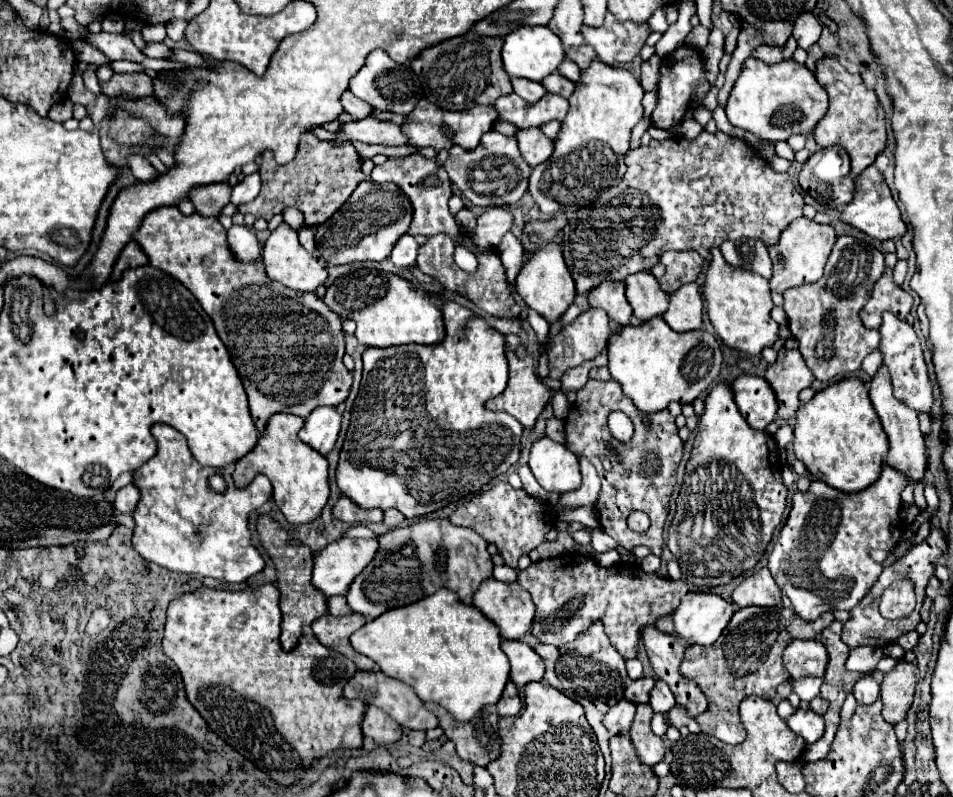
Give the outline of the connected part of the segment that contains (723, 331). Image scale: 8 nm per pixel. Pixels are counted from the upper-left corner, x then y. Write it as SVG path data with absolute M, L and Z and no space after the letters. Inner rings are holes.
M712 248L712 262L706 272L704 296L708 302L708 318L726 346L748 356L756 356L778 340L778 324L770 318L774 304L770 300L768 280L756 272L730 266L724 260L720 248Z

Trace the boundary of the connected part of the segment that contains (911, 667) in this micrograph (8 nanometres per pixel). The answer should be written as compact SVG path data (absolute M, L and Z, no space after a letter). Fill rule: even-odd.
M900 662L894 670L884 674L882 680L882 716L890 724L898 724L900 720L906 718L906 712L912 704L914 688L918 684L918 668L916 664Z

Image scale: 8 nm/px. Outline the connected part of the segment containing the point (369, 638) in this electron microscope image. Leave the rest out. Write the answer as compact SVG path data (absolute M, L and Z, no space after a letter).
M440 588L440 592L434 592L416 604L384 612L384 616L378 616L376 620L366 622L364 628L356 630L350 642L354 650L372 658L386 676L412 686L422 702L436 702L444 706L460 722L468 722L486 704L496 704L508 682L510 664L508 656L500 648L502 638L498 626L474 606L460 602L456 592L448 588Z

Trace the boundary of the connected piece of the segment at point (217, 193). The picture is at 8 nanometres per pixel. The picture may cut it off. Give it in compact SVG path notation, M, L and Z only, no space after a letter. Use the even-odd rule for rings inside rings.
M216 182L208 186L196 186L190 190L190 200L196 212L202 216L218 216L220 210L230 202L232 186L228 182Z

